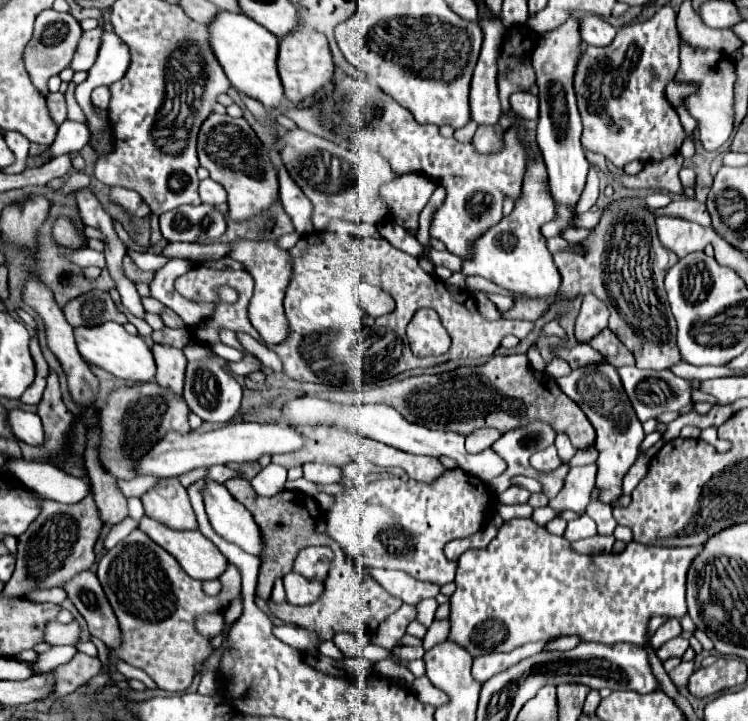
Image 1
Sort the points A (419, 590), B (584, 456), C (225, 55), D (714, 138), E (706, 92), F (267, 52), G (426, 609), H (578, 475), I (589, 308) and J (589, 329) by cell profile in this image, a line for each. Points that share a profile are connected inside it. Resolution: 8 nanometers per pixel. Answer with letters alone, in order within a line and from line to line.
A
B
C F
D E
G
H
I J

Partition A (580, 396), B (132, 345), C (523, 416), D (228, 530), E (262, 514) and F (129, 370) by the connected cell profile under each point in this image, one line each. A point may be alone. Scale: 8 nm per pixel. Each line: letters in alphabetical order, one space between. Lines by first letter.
A
B F
C
D
E

